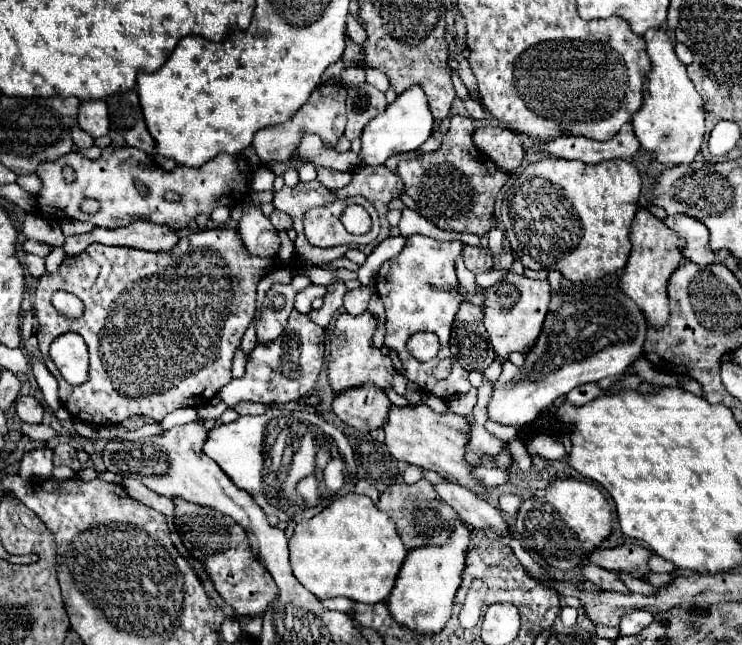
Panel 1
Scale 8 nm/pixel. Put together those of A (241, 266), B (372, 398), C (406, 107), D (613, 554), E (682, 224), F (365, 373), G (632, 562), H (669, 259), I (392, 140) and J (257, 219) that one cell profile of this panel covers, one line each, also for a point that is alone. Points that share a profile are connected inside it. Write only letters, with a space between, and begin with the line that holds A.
A
B
C I
D G
E
F
H
J

